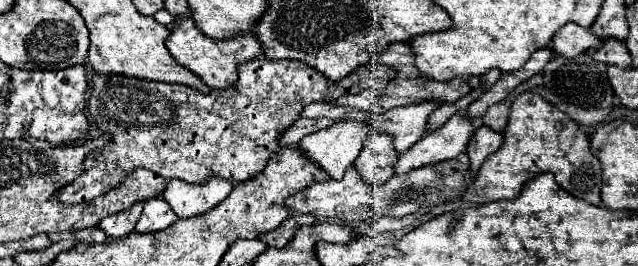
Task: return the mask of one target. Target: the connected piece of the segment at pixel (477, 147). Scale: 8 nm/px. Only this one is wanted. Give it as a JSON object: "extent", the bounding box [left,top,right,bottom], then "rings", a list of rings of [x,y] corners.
{"extent":[467,126,503,174],"rings":[[[479,126],[479,128],[475,130],[473,140],[471,140],[469,146],[467,146],[467,154],[469,154],[469,158],[471,158],[471,170],[469,170],[471,174],[475,174],[475,172],[481,168],[483,160],[485,160],[489,154],[493,154],[497,148],[501,148],[501,140],[503,140],[503,136],[501,136],[499,132],[493,132],[491,128]]]}

